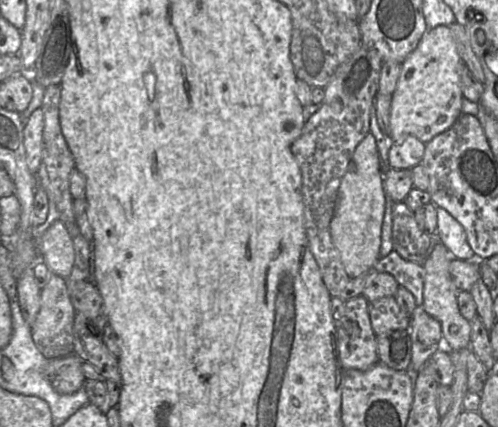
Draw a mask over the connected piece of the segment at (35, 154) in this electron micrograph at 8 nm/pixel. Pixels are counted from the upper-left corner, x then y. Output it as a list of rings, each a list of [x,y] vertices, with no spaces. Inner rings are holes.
[[[39,107],[30,115],[24,125],[24,147],[28,169],[36,175],[42,162],[44,115]]]

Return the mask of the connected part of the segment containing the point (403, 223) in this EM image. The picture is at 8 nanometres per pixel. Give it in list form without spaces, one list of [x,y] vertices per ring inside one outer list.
[[[402,201],[392,205],[392,243],[394,250],[405,260],[424,265],[435,236],[422,231],[414,212]]]

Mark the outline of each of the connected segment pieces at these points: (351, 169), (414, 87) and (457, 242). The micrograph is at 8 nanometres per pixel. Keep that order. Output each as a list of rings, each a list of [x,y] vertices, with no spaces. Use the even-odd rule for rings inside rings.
[[[369,132],[357,145],[338,189],[330,234],[349,278],[367,274],[380,258],[385,190],[381,158],[376,140]]]
[[[446,25],[429,28],[401,64],[389,118],[392,144],[408,135],[426,144],[456,122],[462,114],[464,98],[460,82],[462,64],[451,29]]]
[[[436,207],[437,240],[442,242],[453,258],[473,261],[480,264],[480,259],[470,247],[461,224],[445,209]]]

